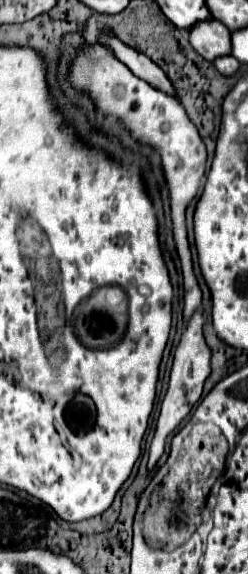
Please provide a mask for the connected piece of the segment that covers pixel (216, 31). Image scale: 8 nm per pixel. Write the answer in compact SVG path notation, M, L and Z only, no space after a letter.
M217 19L215 23L205 23L205 27L195 27L193 31L189 31L189 41L193 49L211 63L217 57L231 55L231 33Z

